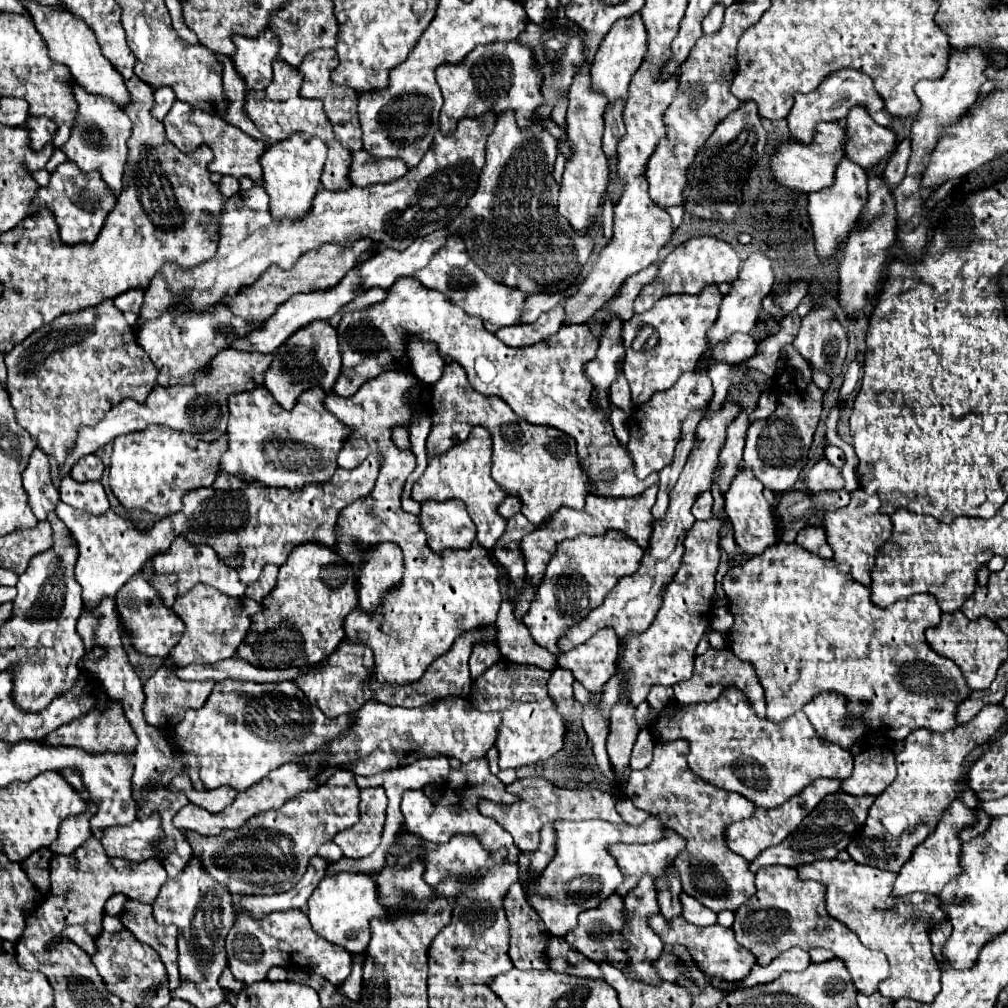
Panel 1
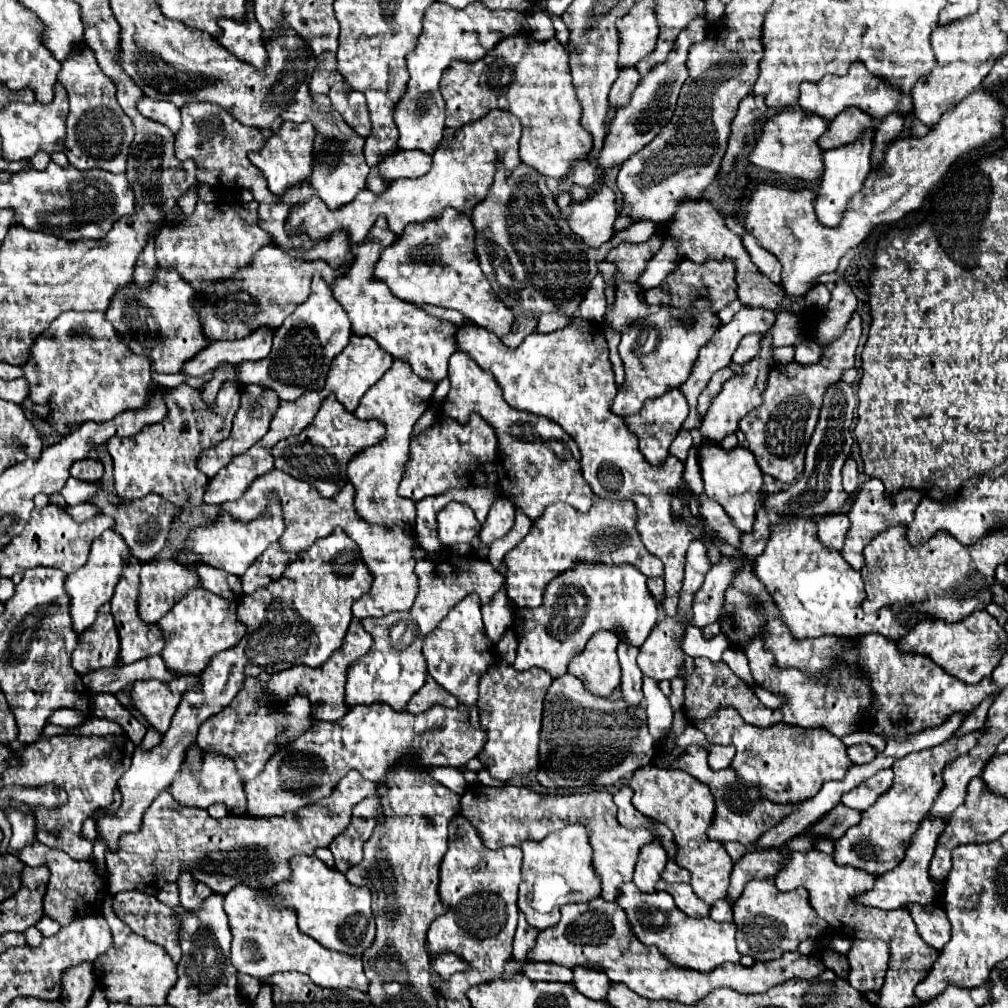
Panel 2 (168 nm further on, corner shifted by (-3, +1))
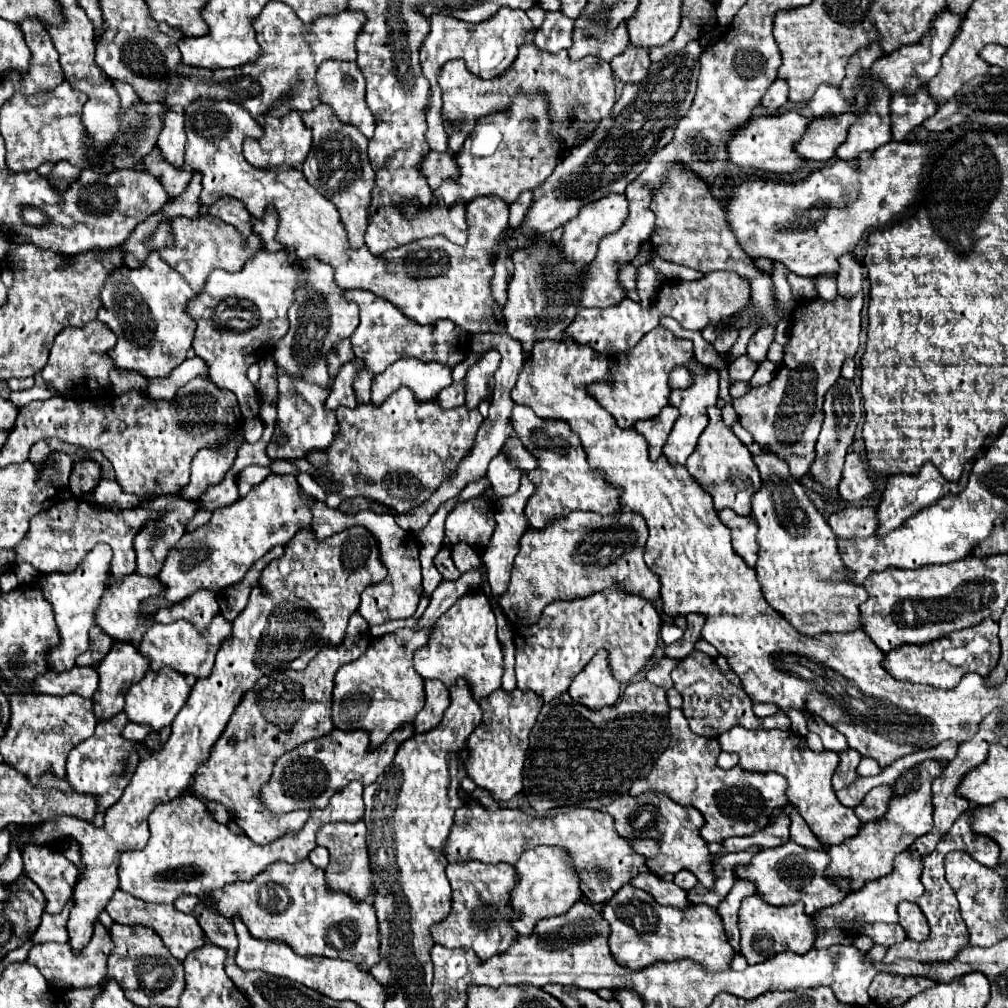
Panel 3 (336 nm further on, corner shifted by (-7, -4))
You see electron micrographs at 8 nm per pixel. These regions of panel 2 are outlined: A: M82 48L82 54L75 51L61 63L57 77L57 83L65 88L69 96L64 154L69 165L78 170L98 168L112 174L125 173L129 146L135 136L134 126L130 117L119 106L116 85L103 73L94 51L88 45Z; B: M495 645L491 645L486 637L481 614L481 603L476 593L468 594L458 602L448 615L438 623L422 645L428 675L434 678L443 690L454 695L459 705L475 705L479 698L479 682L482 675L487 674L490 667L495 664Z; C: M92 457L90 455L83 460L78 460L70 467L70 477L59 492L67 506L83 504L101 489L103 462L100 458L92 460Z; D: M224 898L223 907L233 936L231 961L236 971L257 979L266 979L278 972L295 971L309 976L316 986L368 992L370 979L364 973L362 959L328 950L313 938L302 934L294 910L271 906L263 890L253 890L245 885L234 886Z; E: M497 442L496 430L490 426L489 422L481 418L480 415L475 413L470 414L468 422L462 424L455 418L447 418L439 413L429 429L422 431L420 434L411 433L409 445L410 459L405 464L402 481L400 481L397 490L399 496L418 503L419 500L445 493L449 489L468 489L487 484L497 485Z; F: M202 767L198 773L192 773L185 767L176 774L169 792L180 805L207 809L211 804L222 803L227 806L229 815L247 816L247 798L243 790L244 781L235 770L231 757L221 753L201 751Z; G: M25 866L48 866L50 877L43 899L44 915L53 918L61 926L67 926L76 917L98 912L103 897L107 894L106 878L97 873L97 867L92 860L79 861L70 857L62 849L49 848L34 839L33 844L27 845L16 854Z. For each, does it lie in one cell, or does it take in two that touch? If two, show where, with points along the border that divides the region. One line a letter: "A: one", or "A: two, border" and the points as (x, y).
A: one
B: one
C: two, border (70, 476), (82, 481), (99, 483)
D: one
E: one
F: one
G: one

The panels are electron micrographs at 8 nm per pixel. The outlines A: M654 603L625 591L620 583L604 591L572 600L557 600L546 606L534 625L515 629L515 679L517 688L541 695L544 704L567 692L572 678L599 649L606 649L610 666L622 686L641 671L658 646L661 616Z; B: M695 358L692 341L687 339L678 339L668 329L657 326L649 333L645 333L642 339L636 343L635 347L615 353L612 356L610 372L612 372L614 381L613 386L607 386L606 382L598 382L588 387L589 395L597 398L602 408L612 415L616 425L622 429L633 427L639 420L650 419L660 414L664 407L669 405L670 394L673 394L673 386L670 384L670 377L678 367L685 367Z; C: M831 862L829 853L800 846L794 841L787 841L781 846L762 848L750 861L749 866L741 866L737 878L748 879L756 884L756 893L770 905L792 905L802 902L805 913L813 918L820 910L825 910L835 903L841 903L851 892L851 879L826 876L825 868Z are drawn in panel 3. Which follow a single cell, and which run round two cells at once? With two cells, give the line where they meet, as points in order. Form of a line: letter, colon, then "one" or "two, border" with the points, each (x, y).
A: one
B: one
C: one

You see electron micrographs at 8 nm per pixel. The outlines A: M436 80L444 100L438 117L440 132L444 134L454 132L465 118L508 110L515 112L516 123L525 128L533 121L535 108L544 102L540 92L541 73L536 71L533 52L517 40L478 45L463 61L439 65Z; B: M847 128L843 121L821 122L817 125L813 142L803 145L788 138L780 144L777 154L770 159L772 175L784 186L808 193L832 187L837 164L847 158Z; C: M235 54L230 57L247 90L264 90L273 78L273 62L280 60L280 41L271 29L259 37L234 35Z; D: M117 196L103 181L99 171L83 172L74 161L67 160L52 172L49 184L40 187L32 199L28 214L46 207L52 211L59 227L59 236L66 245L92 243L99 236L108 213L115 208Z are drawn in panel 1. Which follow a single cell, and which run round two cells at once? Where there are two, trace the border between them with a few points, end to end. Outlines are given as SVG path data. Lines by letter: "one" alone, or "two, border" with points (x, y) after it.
A: one
B: one
C: one
D: one

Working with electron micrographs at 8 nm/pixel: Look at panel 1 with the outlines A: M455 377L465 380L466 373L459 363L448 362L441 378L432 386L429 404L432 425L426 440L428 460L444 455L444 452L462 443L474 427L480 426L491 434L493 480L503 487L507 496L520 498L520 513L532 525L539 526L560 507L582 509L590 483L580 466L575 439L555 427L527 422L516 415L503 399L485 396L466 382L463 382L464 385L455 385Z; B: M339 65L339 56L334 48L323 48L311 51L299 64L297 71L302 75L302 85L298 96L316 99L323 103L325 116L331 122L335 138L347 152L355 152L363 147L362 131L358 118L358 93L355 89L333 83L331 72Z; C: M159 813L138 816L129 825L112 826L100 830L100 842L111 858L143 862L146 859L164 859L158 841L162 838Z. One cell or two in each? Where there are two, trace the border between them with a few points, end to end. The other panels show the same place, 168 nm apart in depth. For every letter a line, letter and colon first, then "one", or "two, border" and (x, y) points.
A: one
B: one
C: one

